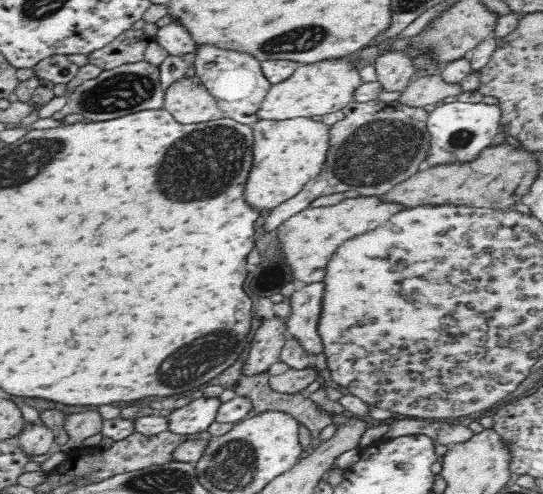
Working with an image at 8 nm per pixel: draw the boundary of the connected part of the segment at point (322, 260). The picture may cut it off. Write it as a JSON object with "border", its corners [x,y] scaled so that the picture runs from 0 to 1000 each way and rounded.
{"border":[[[661,397],[635,401],[615,417],[567,419],[536,437],[510,462],[508,472],[540,567],[552,567],[565,577],[595,571],[602,530],[632,490],[696,462],[744,421],[746,417],[727,409],[703,409],[696,397]]]}

